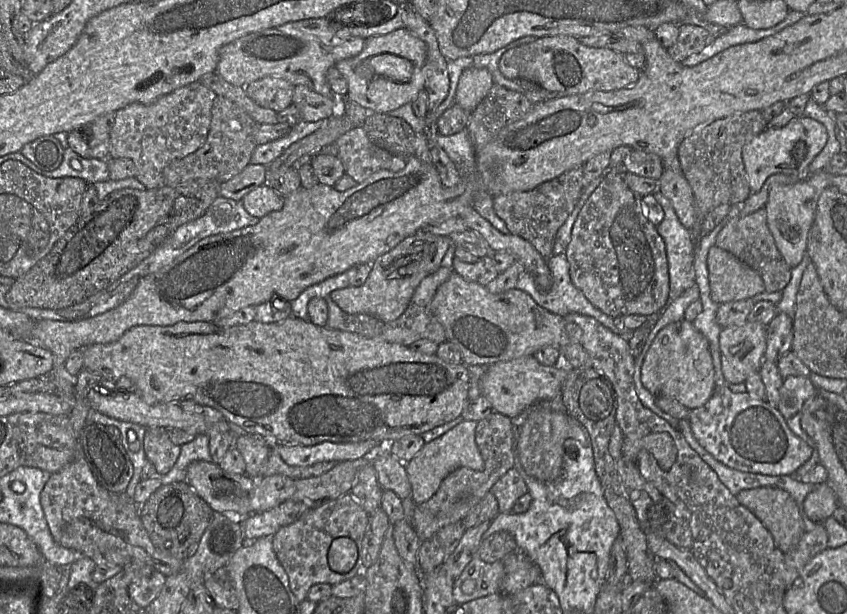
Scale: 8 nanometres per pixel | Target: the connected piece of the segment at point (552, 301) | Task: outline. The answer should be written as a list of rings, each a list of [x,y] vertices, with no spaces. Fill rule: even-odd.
[[[565,253],[554,254],[552,257],[547,259],[547,265],[550,269],[553,278],[553,285],[549,292],[541,293],[536,288],[532,276],[527,271],[524,271],[523,274],[520,276],[519,280],[516,283],[515,289],[527,292],[539,306],[545,308],[546,310],[552,313],[558,314],[562,317],[566,316],[569,313],[578,313],[578,314],[593,317],[598,322],[600,322],[603,326],[607,327],[612,332],[618,335],[627,337],[630,335],[631,332],[633,332],[624,328],[618,322],[618,320],[614,320],[612,317],[608,316],[607,314],[603,313],[601,310],[596,308],[585,297],[585,295],[578,288],[575,287],[575,285],[572,283],[570,278],[569,263],[566,259]]]

